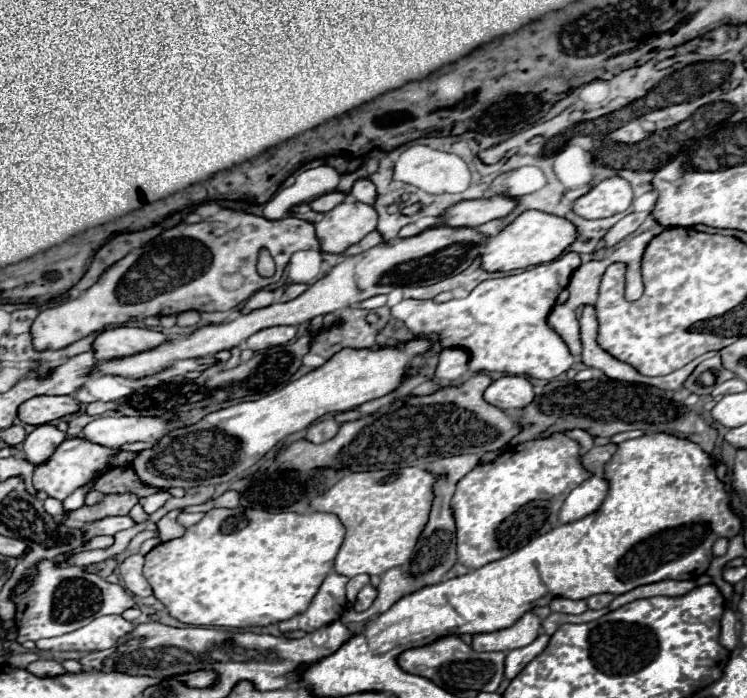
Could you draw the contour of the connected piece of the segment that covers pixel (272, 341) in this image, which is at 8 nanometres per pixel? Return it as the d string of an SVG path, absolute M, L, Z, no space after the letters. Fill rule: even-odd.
M273 326L273 328L259 330L247 342L249 342L249 348L257 352L257 350L271 348L271 346L287 344L289 340L295 338L295 334L297 334L297 328L295 326Z

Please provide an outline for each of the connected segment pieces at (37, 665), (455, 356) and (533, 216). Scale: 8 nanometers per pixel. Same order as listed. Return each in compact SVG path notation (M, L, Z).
M35 660L27 666L27 670L37 676L57 676L65 672L57 660Z
M443 350L439 354L435 378L445 380L445 382L459 380L467 372L467 360L469 356L465 354L465 350Z
M527 210L513 224L501 230L497 236L489 238L485 246L487 250L483 254L483 268L487 272L497 272L497 270L509 272L509 270L525 270L529 266L553 262L575 240L577 240L577 226L567 218L539 212L539 210Z

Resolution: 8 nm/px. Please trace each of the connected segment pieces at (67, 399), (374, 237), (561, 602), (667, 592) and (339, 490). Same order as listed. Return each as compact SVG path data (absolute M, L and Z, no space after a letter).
M41 396L23 402L19 410L19 418L23 424L43 426L77 412L79 412L79 402L71 396Z
M373 230L371 234L367 234L359 244L355 244L355 246L351 246L349 250L345 250L345 256L355 256L355 254L361 254L361 252L365 252L365 250L369 250L369 248L373 248L373 246L377 246L377 244L381 244L381 242L385 242L383 240L383 236L377 232L377 230Z
M555 598L549 606L553 612L565 612L565 614L583 614L587 610L587 602L585 600L567 600L567 598Z
M663 580L663 582L657 582L657 584L639 586L637 590L631 590L629 594L617 596L617 598L609 604L609 610L617 610L617 608L621 608L621 606L625 606L625 604L629 604L629 602L643 600L643 598L653 598L653 596L685 596L685 594L691 592L695 586L697 586L695 580L683 580L683 582Z
M403 468L399 472L377 470L377 472L347 474L331 490L317 496L311 502L311 508L317 512L335 514L347 530L345 540L335 558L335 572L339 572L347 578L353 578L357 574L383 574L389 568L405 564L411 558L417 538L429 516L429 506L433 500L431 486L433 486L433 478L429 478L429 474L425 474L425 470L421 470L421 468Z

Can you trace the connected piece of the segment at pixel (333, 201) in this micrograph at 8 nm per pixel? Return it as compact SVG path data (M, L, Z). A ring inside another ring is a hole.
M333 190L333 192L327 192L327 194L319 196L319 198L315 198L309 206L311 206L311 210L315 210L315 212L329 212L329 210L333 210L337 204L341 204L341 202L345 202L345 200L347 200L347 194L345 194L345 192Z

